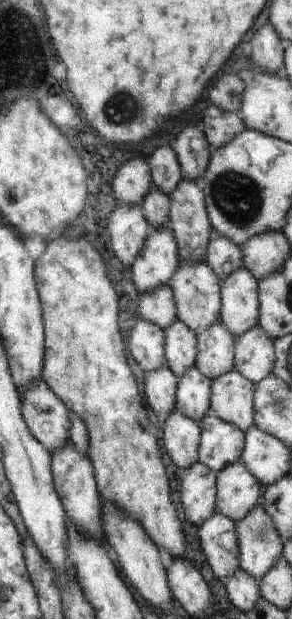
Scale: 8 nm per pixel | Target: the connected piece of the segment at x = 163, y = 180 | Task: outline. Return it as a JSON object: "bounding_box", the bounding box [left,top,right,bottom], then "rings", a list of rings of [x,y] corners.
{"bounding_box":[147,143,184,195],"rings":[[[166,143],[164,147],[158,147],[147,162],[151,169],[154,187],[166,195],[170,195],[184,178],[170,143]]]}

